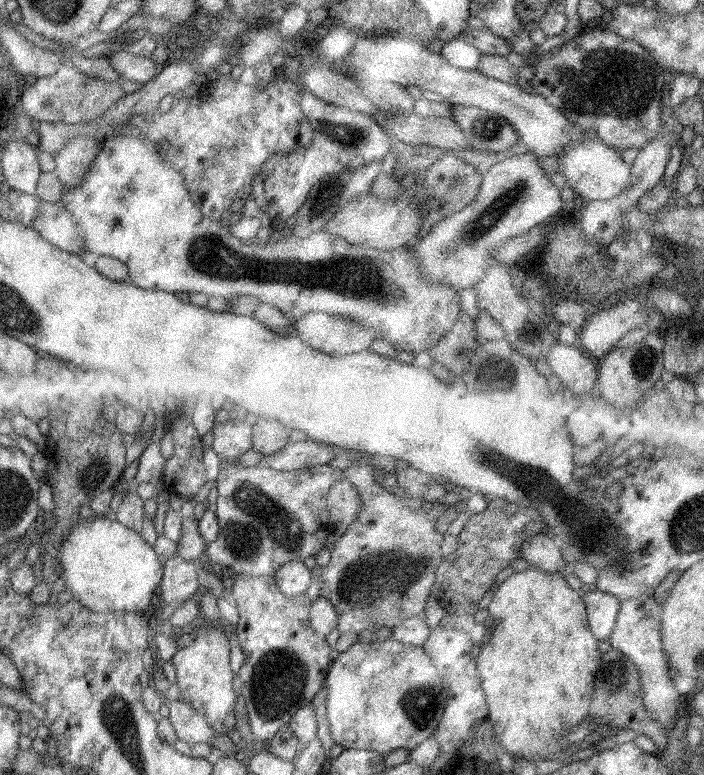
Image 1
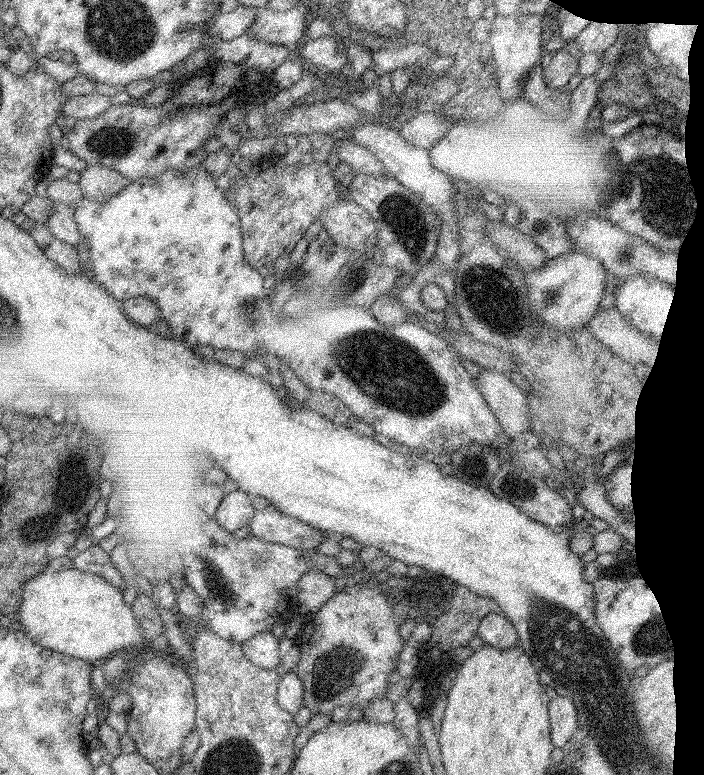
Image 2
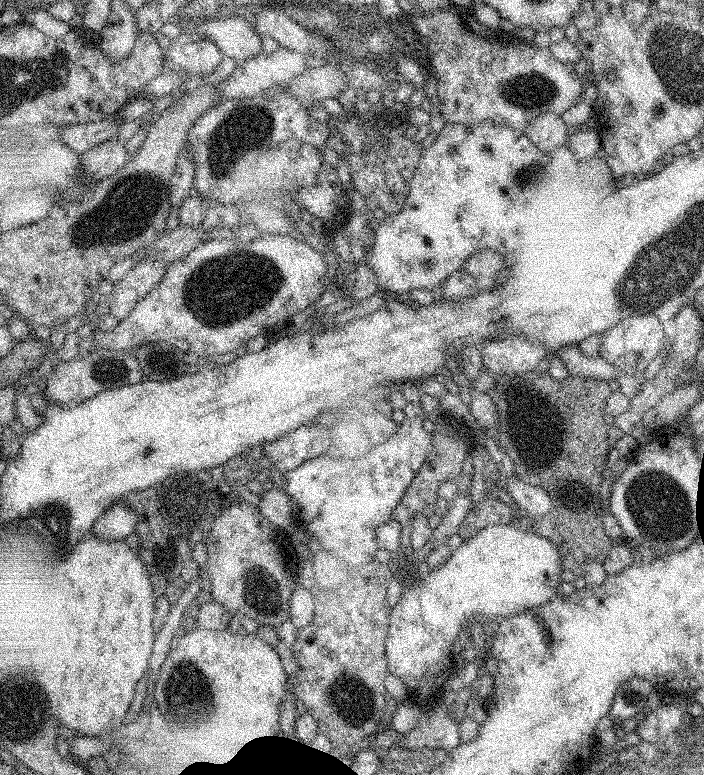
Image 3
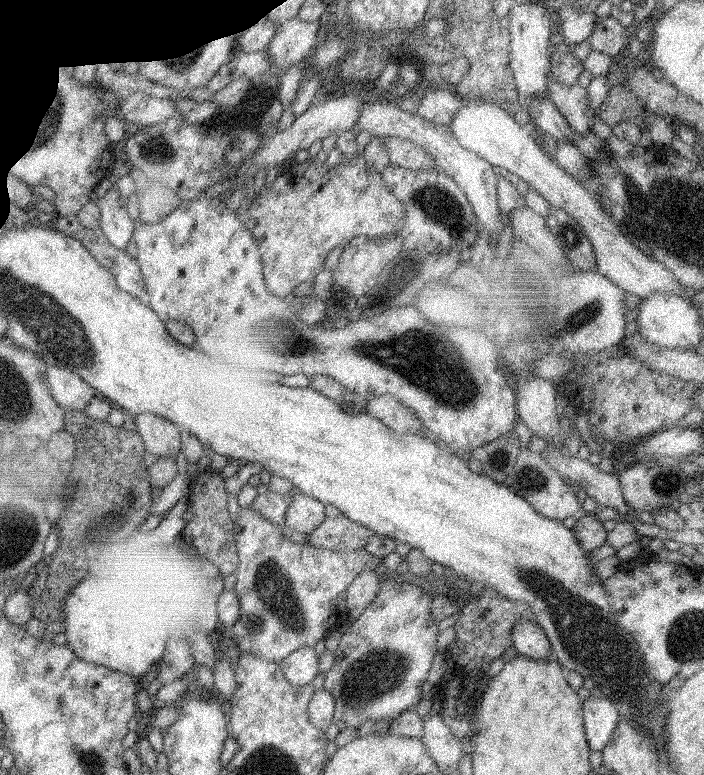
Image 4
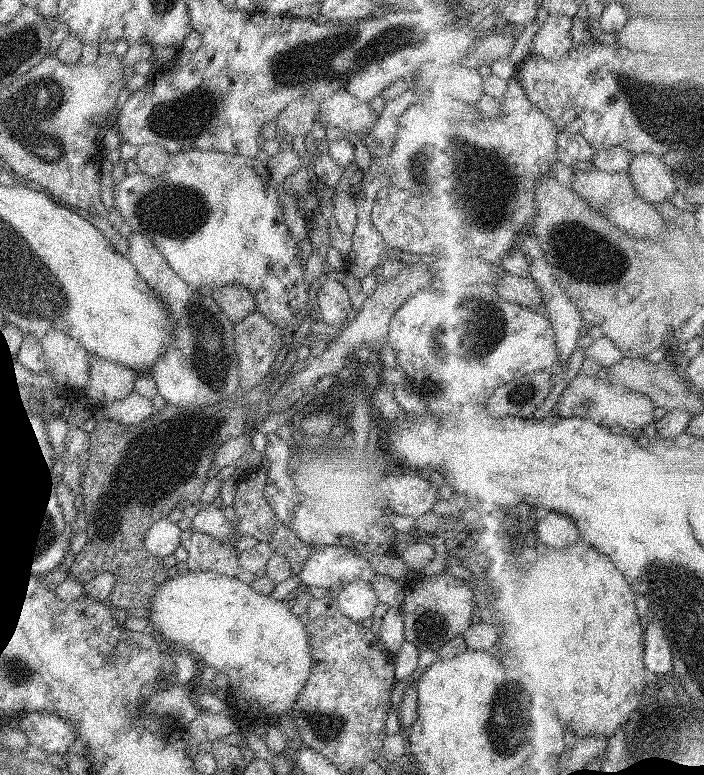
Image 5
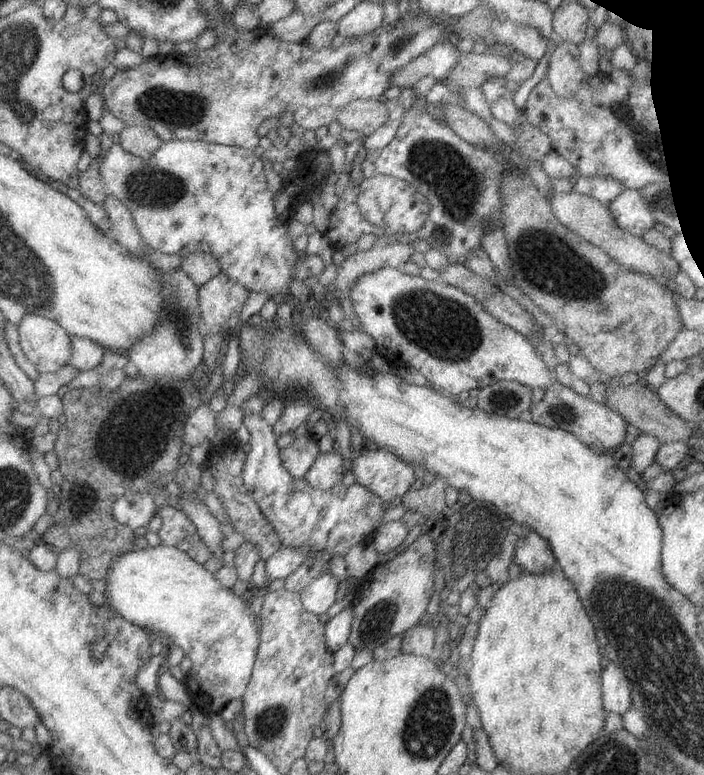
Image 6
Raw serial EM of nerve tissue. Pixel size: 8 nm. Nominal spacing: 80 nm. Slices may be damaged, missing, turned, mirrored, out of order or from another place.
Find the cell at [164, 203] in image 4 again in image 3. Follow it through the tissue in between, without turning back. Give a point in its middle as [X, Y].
[544, 132]

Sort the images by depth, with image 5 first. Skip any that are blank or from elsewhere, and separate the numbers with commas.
5, 6, 3, 2, 4, 1

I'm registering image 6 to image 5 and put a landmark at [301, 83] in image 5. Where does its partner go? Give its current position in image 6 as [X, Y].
[313, 97]

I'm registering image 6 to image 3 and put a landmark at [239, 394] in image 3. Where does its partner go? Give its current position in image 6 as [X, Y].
[434, 423]

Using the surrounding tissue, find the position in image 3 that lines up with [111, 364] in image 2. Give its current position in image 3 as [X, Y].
[507, 319]

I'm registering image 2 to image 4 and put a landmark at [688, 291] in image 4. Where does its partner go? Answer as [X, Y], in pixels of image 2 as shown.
[661, 265]

